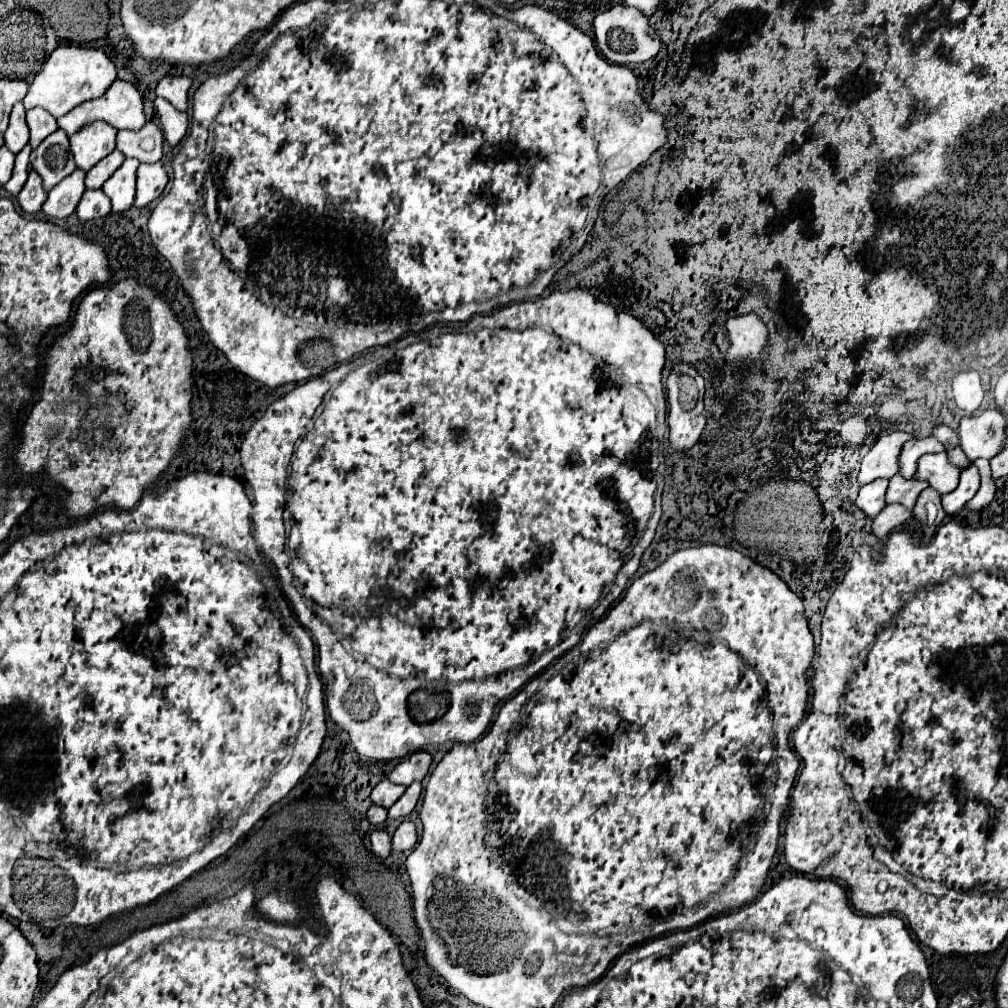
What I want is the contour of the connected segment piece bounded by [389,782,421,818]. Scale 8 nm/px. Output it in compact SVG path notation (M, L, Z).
M413 782L405 794L397 800L397 804L393 804L389 808L389 818L403 818L407 816L409 812L413 812L413 808L417 806L417 800L419 800L419 794L421 794L421 782Z

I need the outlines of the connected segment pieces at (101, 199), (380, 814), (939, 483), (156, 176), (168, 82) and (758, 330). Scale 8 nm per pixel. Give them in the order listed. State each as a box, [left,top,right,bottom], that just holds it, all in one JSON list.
[[77,190,111,220],[367,806,387,826],[915,452,961,494],[135,164,167,208],[157,76,191,110],[727,314,767,362]]

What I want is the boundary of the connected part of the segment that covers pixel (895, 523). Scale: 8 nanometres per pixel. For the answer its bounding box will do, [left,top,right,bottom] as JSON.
[873,504,913,540]

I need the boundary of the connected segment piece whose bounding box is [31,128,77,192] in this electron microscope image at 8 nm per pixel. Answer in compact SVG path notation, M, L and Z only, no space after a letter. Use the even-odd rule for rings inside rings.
M61 128L47 136L43 144L31 152L31 164L33 170L43 178L43 188L49 192L77 168L69 150L69 136Z

